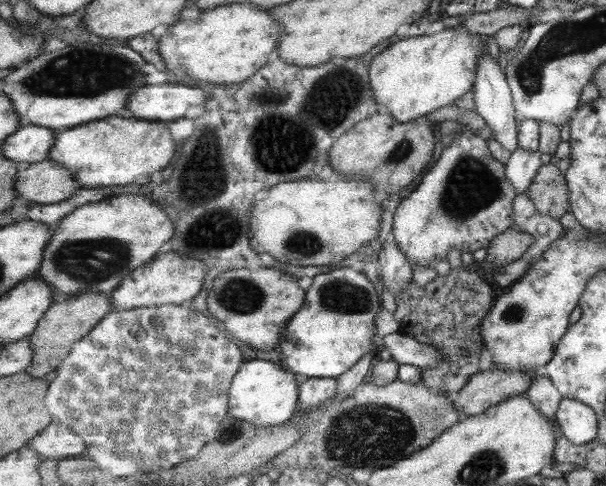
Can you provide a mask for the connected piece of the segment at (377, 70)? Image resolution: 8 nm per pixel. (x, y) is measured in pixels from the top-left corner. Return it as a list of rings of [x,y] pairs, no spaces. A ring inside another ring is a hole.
[[[456,27],[434,35],[398,37],[368,66],[369,85],[378,104],[377,112],[387,112],[404,124],[454,103],[473,88],[476,62],[486,48],[486,38]]]

